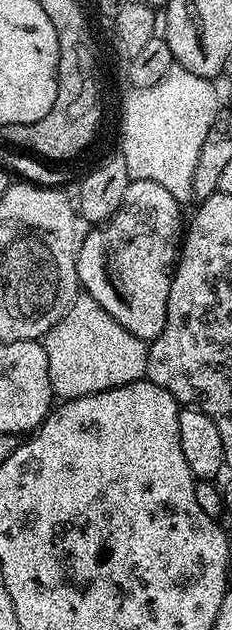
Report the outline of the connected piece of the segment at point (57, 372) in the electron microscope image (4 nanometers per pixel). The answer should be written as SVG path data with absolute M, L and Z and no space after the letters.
M80 294L69 306L69 310L47 331L45 347L49 358L49 378L51 379L51 391L56 397L63 400L76 400L82 396L88 396L94 392L104 392L110 388L120 388L126 384L136 384L138 380L144 379L147 374L147 349L148 341L137 338L121 326L92 296Z

